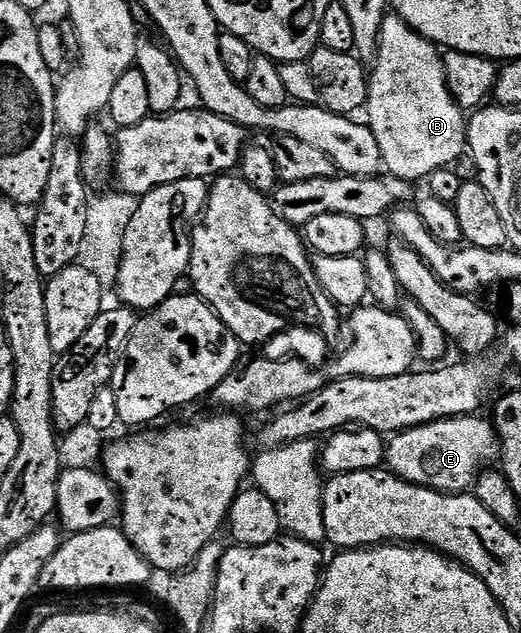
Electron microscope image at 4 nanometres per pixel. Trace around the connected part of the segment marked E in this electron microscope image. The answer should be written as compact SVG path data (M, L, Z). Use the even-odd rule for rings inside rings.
M461 414L454 418L442 418L416 426L412 430L402 430L387 443L386 466L397 478L419 486L429 486L432 490L442 490L450 494L468 492L475 487L476 479L489 464L500 462L500 438L496 427L481 416Z

